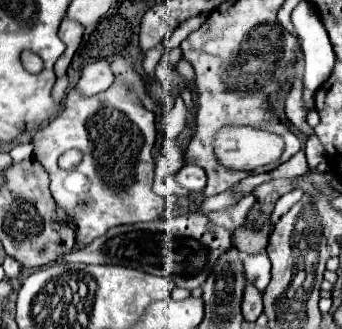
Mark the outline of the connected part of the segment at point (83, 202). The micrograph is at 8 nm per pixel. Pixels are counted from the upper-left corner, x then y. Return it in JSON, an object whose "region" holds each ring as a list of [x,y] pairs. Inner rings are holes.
{"region":[[[120,83],[94,97],[68,91],[58,117],[34,133],[34,157],[50,173],[56,203],[76,219],[80,243],[92,243],[110,227],[152,221],[164,213],[164,199],[152,191],[154,139],[154,113],[146,111],[138,97]],[[68,149],[82,151],[82,161],[70,173],[58,167],[58,157]]]}

